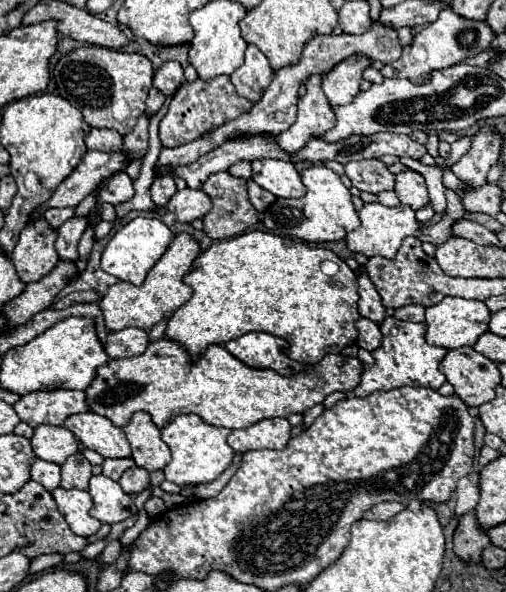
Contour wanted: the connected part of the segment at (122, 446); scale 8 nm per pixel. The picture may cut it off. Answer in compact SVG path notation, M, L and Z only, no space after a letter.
M94 412L74 414L64 426L80 440L82 446L102 454L104 458L128 458L130 444L122 428L114 426L108 418Z

